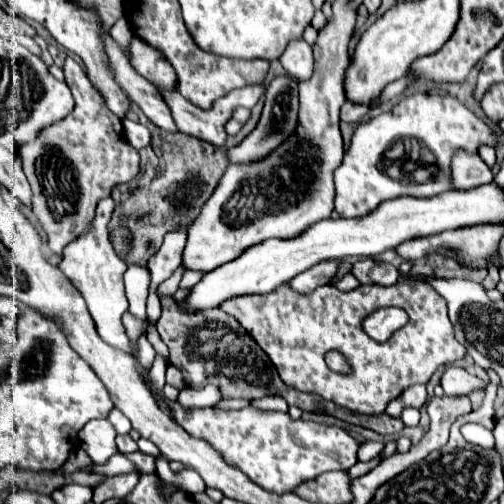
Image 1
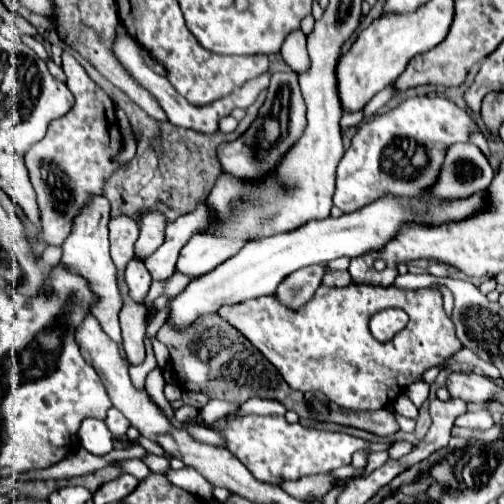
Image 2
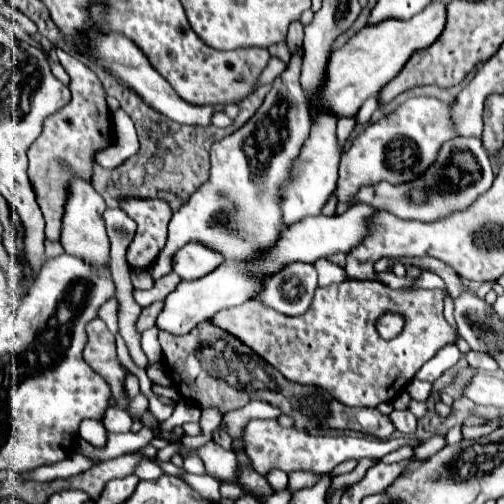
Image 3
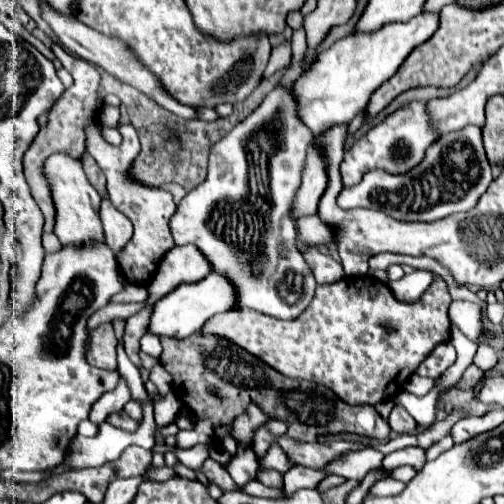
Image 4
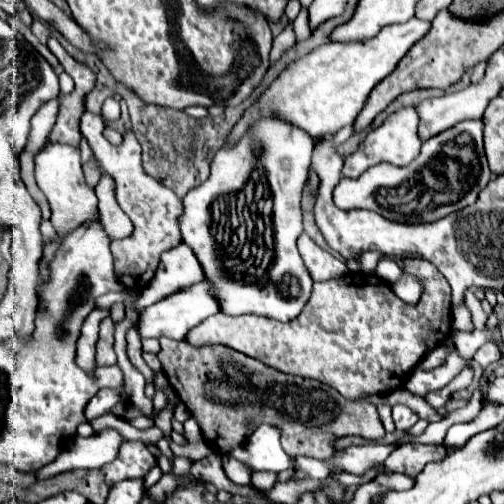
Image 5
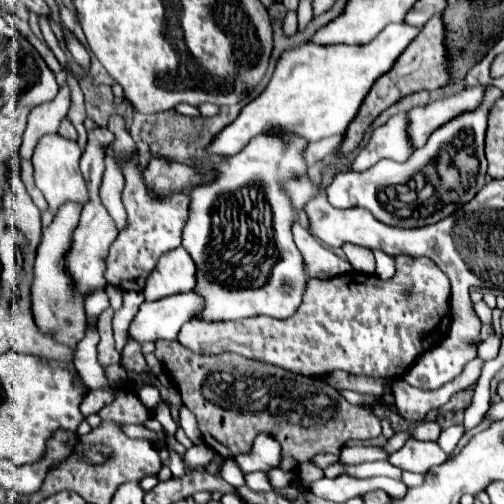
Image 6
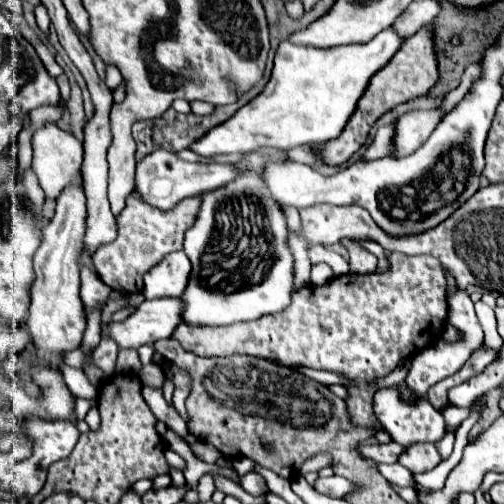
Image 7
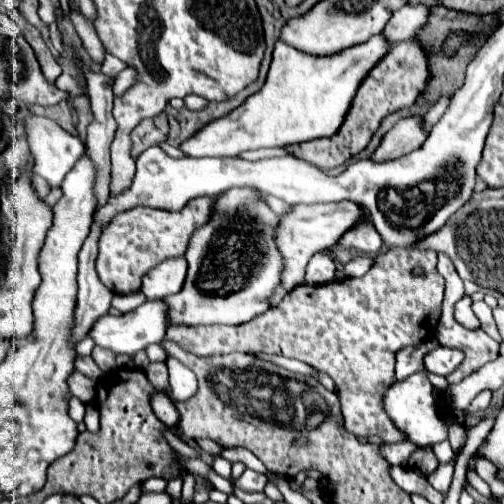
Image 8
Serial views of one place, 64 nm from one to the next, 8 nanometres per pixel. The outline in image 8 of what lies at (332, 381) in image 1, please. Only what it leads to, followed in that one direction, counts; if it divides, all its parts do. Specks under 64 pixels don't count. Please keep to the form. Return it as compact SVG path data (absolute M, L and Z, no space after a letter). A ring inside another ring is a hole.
M390 248L374 258L372 268L362 278L346 278L336 280L332 284L300 284L290 290L284 300L260 316L236 324L236 326L168 326L166 342L176 342L182 350L192 352L196 356L214 356L214 354L230 354L230 352L268 352L282 354L288 358L296 358L306 362L308 366L326 372L334 384L336 394L340 398L344 428L358 438L378 436L382 442L404 442L406 436L396 424L392 424L390 416L384 412L384 392L396 382L394 376L394 354L412 344L420 344L428 340L436 324L440 320L444 296L444 278L436 272L436 252L420 250L420 248ZM420 266L424 276L414 276L412 268Z

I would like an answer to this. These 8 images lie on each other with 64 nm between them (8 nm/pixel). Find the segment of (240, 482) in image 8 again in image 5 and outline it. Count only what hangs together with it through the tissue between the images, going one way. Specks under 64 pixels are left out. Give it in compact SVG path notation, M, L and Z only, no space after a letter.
M254 472L252 474L252 482L250 486L258 488L258 490L270 490L276 484L276 472Z

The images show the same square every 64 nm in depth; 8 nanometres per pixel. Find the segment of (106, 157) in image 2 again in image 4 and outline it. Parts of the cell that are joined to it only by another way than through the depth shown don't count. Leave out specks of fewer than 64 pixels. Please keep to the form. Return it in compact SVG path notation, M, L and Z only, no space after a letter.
M52 44L52 52L54 56L62 62L62 66L72 74L74 84L60 96L60 100L54 104L54 108L50 110L50 120L46 124L46 128L42 128L38 132L38 136L34 138L34 142L30 144L30 148L24 154L24 176L26 182L30 186L32 198L36 200L36 204L40 206L42 214L44 214L44 230L50 232L52 224L54 224L54 208L52 208L52 200L48 196L48 186L44 184L44 180L40 178L40 162L50 156L50 152L68 152L70 156L82 156L86 150L86 134L84 134L84 126L98 116L98 106L96 106L96 92L98 92L98 82L100 82L100 74L96 72L96 68L92 64L88 64L86 60L68 54L60 44Z

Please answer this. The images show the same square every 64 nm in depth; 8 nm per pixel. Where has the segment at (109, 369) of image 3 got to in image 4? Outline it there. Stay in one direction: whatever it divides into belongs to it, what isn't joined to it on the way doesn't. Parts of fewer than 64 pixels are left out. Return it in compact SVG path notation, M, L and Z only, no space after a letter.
M110 322L100 324L94 332L92 332L92 342L90 342L90 350L86 354L88 364L96 366L96 368L108 368L108 370L116 370L116 336L114 336L114 328Z

